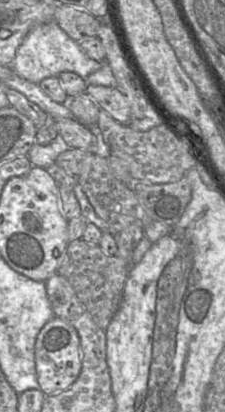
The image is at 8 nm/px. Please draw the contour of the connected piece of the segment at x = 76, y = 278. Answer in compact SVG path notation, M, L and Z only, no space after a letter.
M79 239L68 244L58 272L68 280L93 321L105 331L119 308L129 268L118 256L107 256L98 245Z

